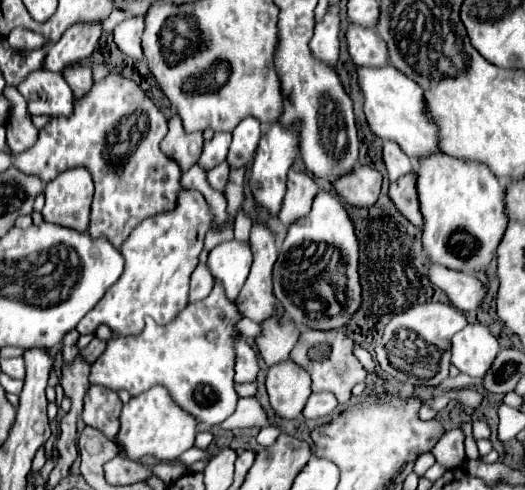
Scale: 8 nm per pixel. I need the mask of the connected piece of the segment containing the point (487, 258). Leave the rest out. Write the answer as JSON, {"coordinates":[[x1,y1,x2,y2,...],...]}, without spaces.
{"coordinates":[[448,154,428,156,418,166,418,200,424,216,422,244,430,260,450,270,486,272,506,232,506,188,478,162,464,162]]}

